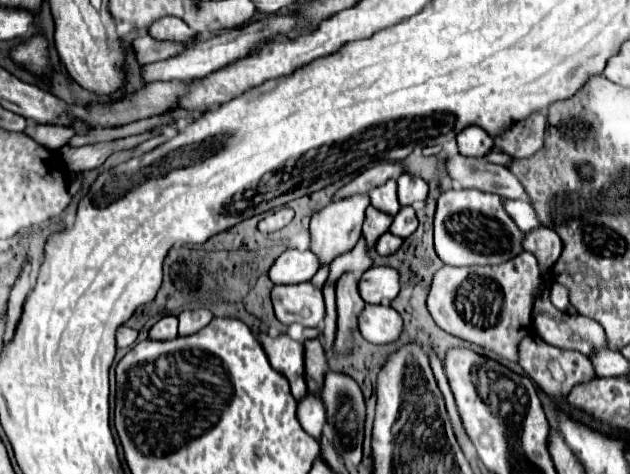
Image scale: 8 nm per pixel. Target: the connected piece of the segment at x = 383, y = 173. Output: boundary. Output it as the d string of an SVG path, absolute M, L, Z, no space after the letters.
M381 161L369 169L365 169L363 173L359 173L351 183L347 183L345 187L341 187L335 195L333 195L333 201L337 199L347 199L347 197L353 197L353 195L359 195L359 193L369 193L371 189L383 185L387 179L391 177L399 177L403 173L401 165L397 163L389 163L389 161Z

